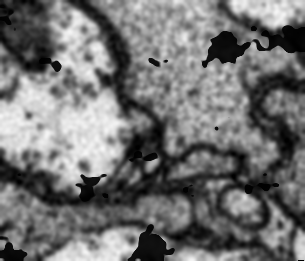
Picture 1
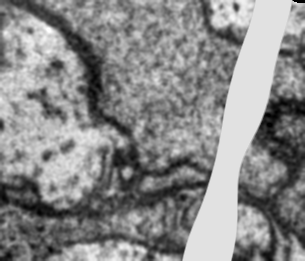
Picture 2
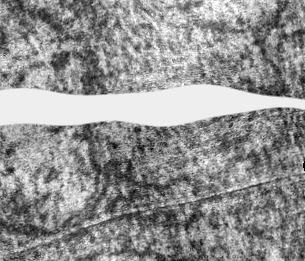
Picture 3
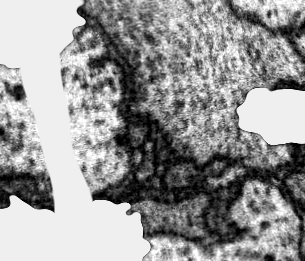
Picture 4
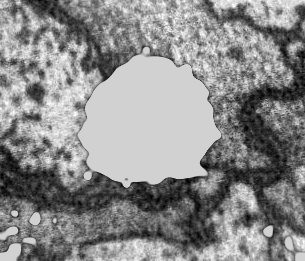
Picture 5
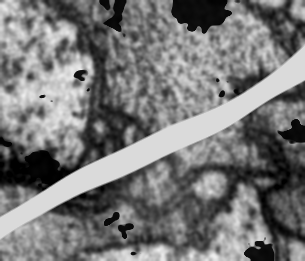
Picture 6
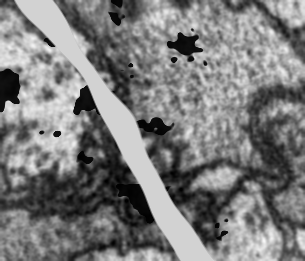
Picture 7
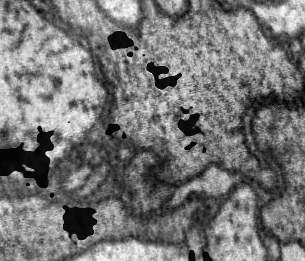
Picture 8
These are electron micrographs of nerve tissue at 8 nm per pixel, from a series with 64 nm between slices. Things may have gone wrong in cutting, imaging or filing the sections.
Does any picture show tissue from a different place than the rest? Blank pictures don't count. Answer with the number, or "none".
none

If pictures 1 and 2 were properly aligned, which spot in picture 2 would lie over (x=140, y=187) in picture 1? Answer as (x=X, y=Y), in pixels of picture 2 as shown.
(x=117, y=199)

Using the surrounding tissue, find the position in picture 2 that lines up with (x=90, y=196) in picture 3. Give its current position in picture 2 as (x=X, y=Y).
(x=97, y=180)

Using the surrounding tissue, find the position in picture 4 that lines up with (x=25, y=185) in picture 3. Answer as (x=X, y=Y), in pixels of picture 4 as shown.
(x=33, y=160)

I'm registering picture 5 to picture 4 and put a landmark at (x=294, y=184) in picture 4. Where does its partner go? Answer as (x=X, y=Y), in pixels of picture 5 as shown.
(x=272, y=187)

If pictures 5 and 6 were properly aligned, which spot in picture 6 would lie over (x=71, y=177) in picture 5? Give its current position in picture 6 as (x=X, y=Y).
(x=64, y=163)

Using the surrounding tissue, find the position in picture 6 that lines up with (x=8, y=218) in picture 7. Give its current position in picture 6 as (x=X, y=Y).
(x=17, y=195)

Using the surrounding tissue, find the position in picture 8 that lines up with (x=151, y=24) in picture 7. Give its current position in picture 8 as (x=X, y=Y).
(x=145, y=28)

